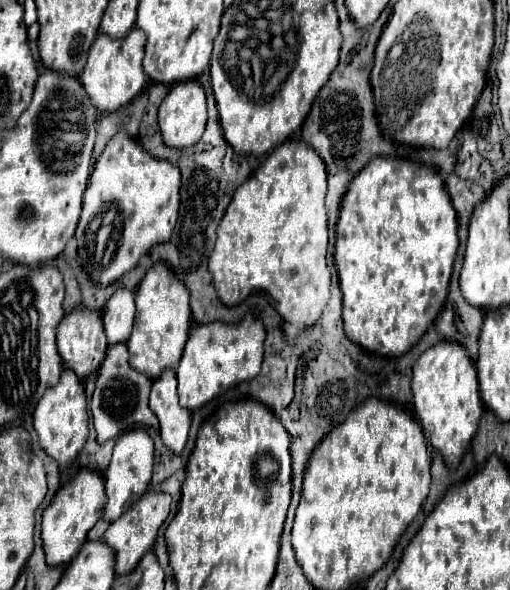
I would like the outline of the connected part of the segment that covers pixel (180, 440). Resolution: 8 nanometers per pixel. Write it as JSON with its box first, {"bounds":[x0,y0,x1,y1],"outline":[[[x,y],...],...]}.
{"bounds":[149,369,191,453],"outline":[[[165,369],[151,387],[149,407],[159,419],[159,433],[165,443],[175,453],[181,453],[189,427],[191,427],[191,411],[183,409],[177,399],[177,377],[173,369]]]}

